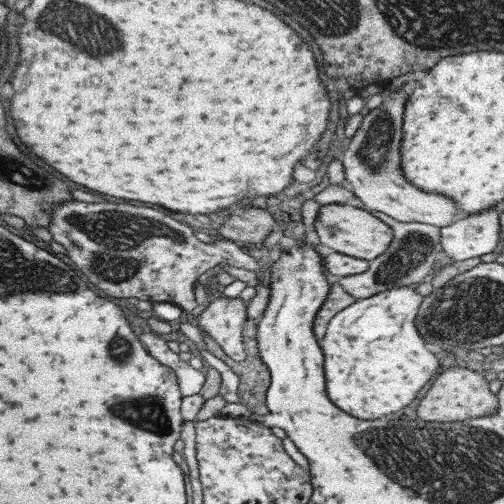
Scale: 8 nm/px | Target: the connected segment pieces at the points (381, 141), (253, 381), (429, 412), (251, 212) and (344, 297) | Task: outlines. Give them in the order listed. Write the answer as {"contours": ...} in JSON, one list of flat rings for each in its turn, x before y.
{"contours":[[[403,85,395,91,384,90,381,104,368,110,353,136,345,142,340,159,345,185,371,211,382,212,401,223,449,226,457,218,454,202,434,192,423,192,409,184,400,171,400,138,404,109]],[[247,319,241,328,243,351,245,360,235,362,227,358,227,366,238,376,237,395,243,405,253,414,267,414,268,410,263,404,265,388,269,386,270,376,267,367,261,362,258,355,255,330,257,319]],[[447,367,429,386,425,396,419,400,415,414,425,422,455,422,470,418,479,418,495,414,499,406,499,397,487,388,483,375,473,369]],[[247,205,225,218,219,232,223,238,243,248,260,246,275,224,271,214,265,209]],[[329,277,329,291,327,291,327,297,323,301,323,305,319,307,319,310,315,313,312,323,312,334,315,339,319,340,324,336,326,326,331,320,332,316,335,316,336,312,343,310,345,307,350,306,356,302,353,297,347,295,343,288,339,286,337,278]]]}

